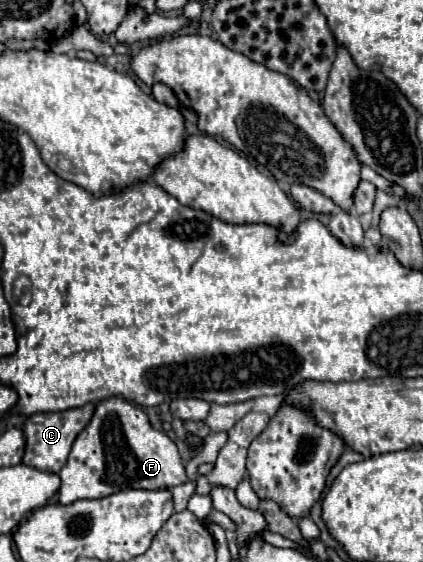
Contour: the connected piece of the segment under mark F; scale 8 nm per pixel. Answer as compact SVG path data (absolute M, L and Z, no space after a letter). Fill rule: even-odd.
M108 397L96 405L90 423L76 437L68 463L62 467L58 475L62 481L58 503L62 505L70 505L72 501L78 501L78 499L108 497L122 489L164 489L164 487L170 489L174 485L188 481L178 447L172 443L172 439L166 433L154 429L148 421L148 415L140 407L134 407L122 397Z

